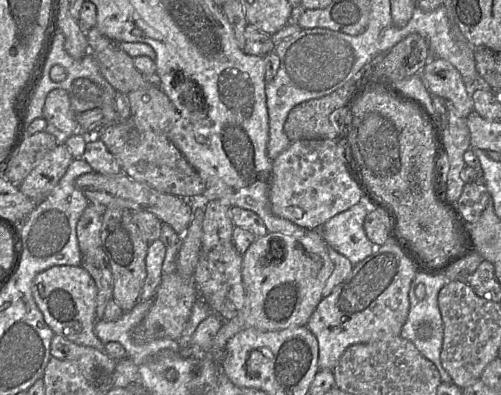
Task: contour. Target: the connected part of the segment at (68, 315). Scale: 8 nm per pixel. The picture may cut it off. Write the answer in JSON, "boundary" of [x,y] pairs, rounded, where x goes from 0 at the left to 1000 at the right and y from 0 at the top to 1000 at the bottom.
{"boundary":[[[106,673],[80,689],[66,709],[64,747],[92,820],[108,846],[150,871],[212,891],[210,871],[188,841],[194,727],[186,704],[164,673]]]}

